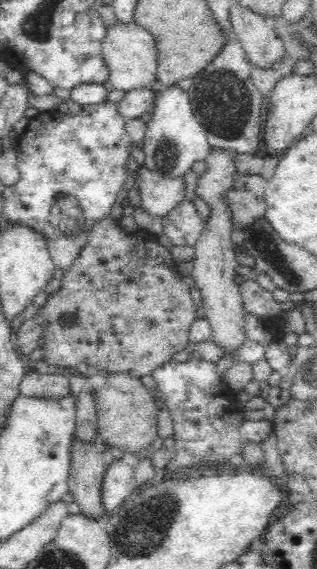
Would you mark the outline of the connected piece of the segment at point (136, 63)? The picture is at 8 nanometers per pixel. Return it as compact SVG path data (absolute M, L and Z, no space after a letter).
M135 21L119 22L106 29L102 41L104 61L110 72L110 82L115 90L131 90L131 88L149 88L157 86L157 49L151 32Z

